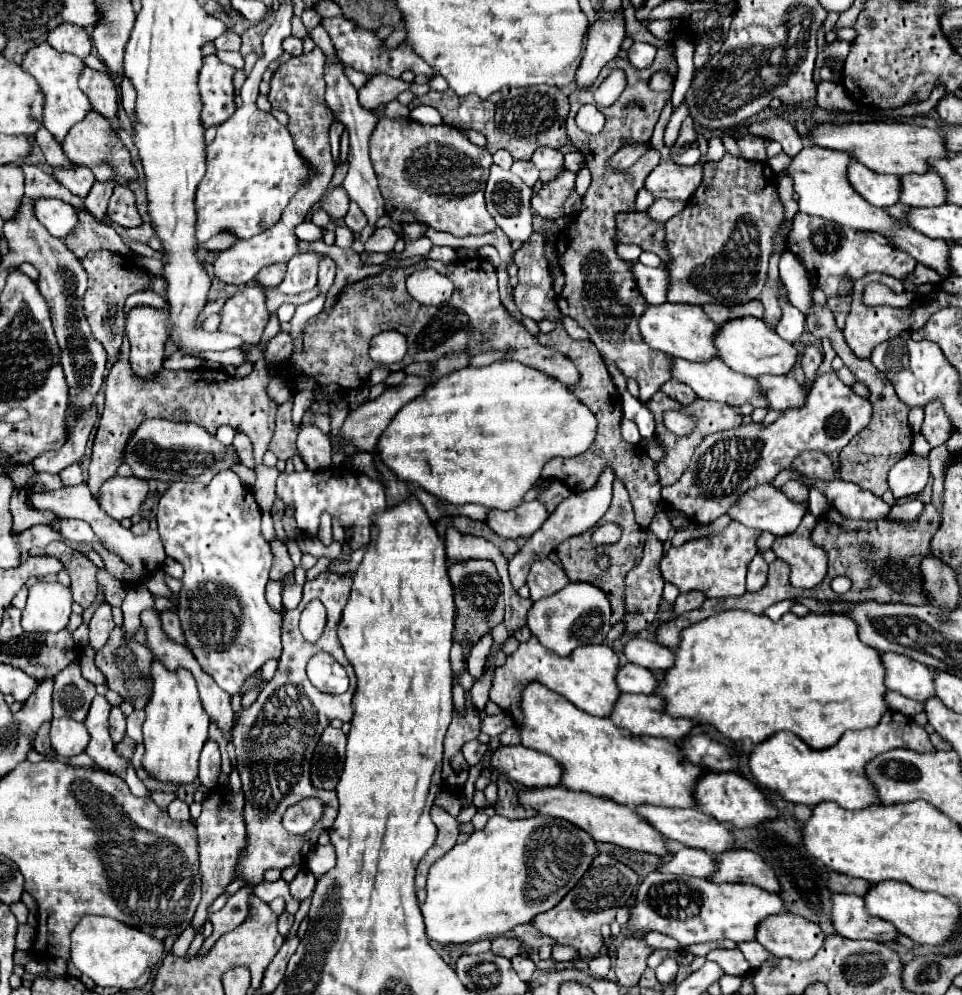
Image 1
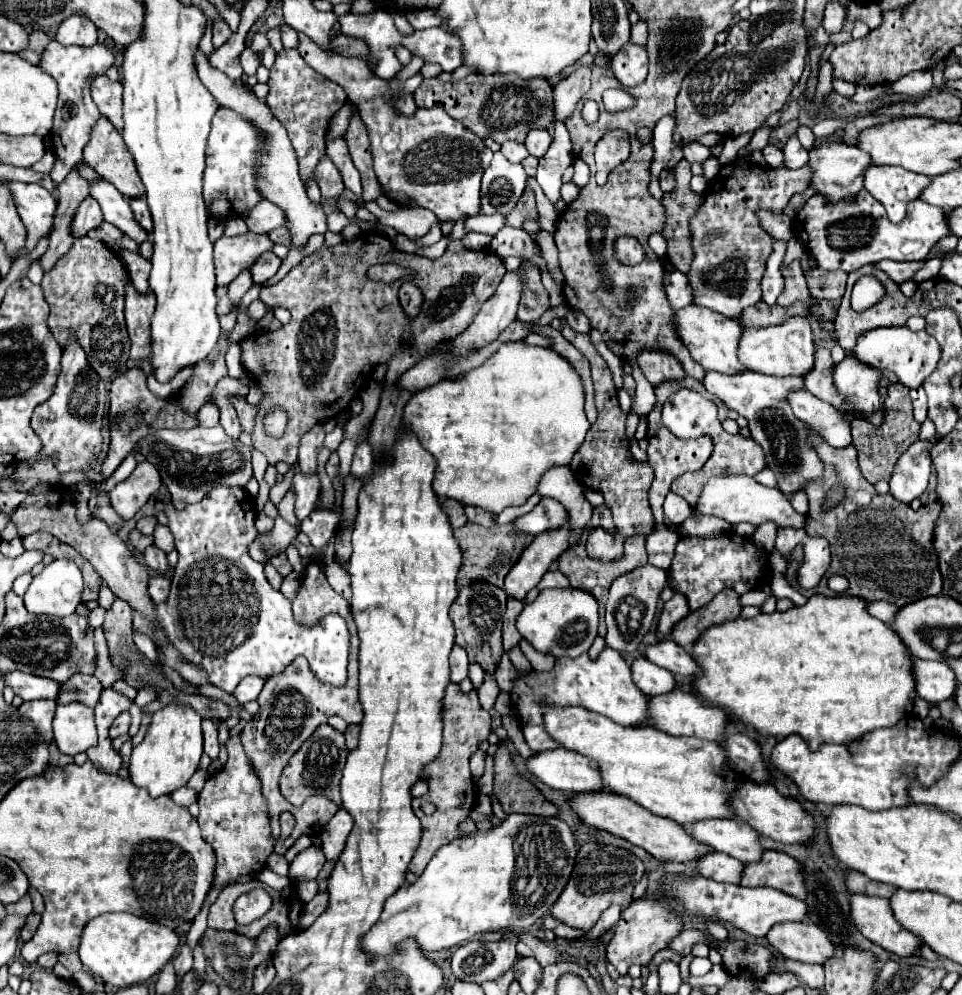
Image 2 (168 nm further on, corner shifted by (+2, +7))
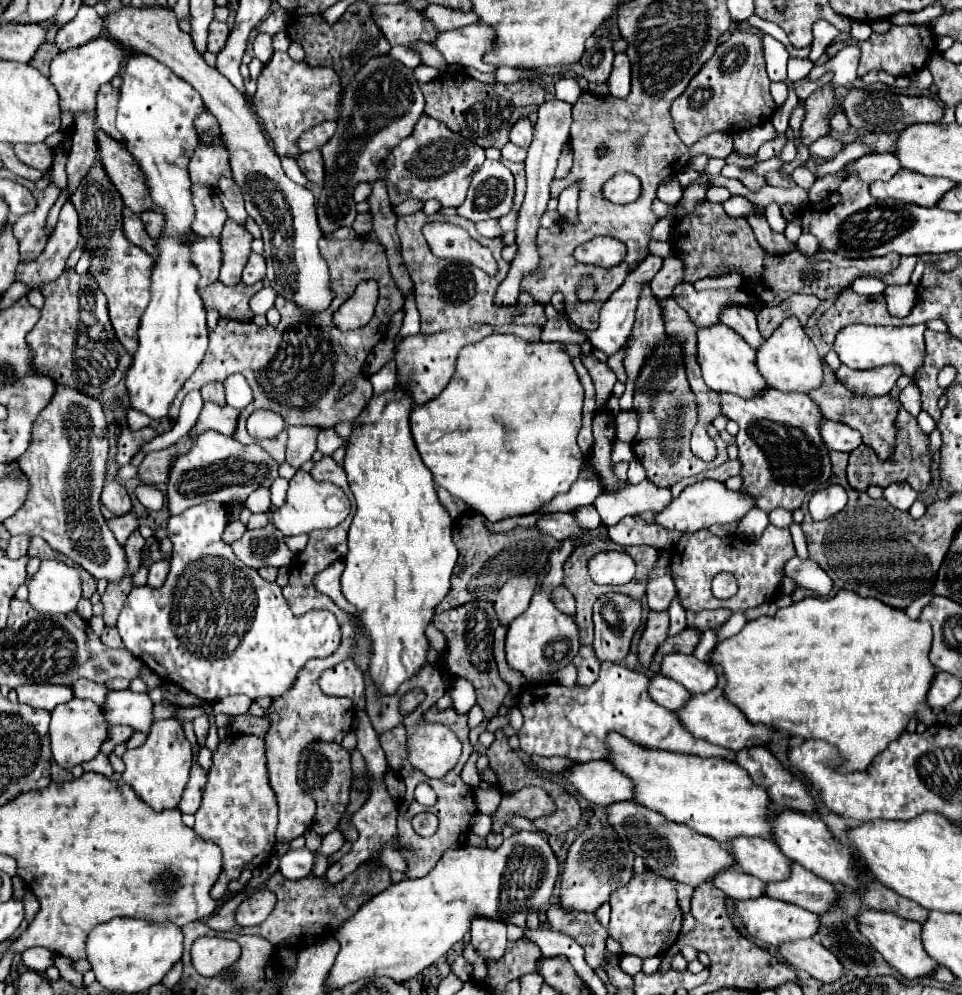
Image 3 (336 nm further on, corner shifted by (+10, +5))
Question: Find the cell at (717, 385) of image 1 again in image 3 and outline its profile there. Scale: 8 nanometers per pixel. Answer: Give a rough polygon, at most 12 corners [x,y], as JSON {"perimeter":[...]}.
{"perimeter":[[719,393],[739,425],[743,493],[801,507],[829,483],[805,393]]}

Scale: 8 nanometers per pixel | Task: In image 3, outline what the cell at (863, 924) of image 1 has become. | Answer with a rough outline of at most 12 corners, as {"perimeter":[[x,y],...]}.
{"perimeter":[[867,909],[857,927],[907,979],[937,963],[921,945],[921,923]]}

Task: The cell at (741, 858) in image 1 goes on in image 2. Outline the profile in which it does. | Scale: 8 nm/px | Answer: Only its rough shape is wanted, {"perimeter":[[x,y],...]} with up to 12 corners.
{"perimeter":[[765,851],[745,865],[741,885],[773,887],[805,899],[801,863]]}

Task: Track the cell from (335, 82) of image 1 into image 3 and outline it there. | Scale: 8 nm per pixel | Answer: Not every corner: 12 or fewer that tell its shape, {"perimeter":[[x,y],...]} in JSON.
{"perimeter":[[419,65],[413,75],[419,83],[429,83],[439,75],[435,67]]}

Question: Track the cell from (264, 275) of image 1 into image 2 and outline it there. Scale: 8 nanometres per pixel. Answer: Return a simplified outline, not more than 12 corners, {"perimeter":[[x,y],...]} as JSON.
{"perimeter":[[271,251],[251,267],[257,285],[277,273],[281,259]]}

